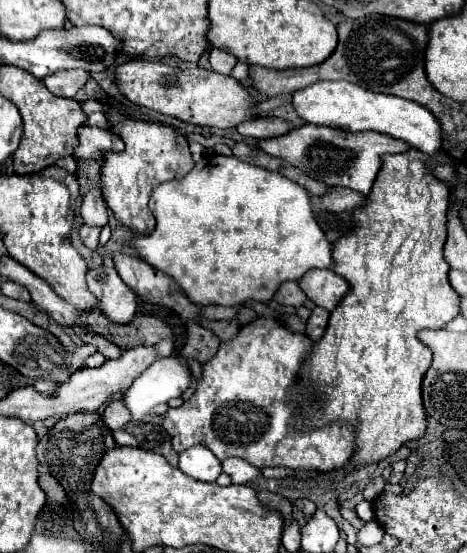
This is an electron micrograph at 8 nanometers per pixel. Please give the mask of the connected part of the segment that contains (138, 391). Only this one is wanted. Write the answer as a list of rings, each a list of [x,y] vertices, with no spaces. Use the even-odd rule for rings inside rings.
[[[176,356],[158,360],[158,364],[152,364],[152,368],[138,376],[122,396],[122,402],[130,412],[130,422],[150,422],[154,416],[152,410],[158,404],[178,398],[188,384],[190,372],[186,364],[182,364]]]

